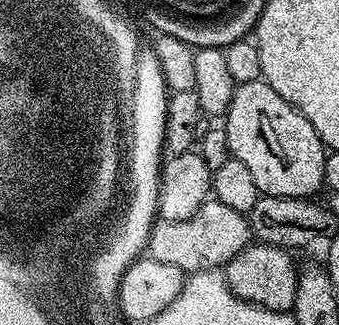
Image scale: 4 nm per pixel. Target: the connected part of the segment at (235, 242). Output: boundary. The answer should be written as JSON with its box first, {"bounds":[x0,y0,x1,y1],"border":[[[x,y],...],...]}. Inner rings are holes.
{"bounds":[146,200,253,272],"border":[[[214,200],[204,202],[189,220],[156,221],[151,228],[146,253],[161,264],[173,264],[173,268],[184,272],[215,270],[226,267],[233,256],[252,245],[253,235],[247,216]]]}

